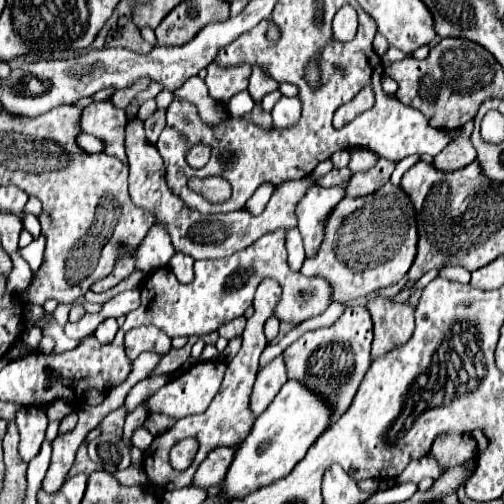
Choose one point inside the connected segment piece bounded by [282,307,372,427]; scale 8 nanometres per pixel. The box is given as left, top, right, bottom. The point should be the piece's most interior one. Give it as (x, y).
(332, 361)

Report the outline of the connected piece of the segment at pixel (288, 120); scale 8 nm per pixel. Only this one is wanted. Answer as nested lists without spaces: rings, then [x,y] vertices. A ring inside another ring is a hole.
[[[282,97],[272,109],[274,129],[288,129],[300,121],[300,97]]]

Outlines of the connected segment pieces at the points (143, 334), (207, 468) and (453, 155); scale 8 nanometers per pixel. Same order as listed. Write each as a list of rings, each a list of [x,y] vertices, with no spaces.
[[[136,327],[126,333],[126,355],[130,361],[136,361],[136,357],[144,351],[160,353],[164,357],[170,351],[170,337],[166,333],[160,333],[156,327]]]
[[[216,449],[216,451],[208,453],[208,457],[200,463],[196,477],[192,479],[192,487],[210,489],[212,485],[218,485],[228,471],[228,465],[232,461],[234,451],[236,449]]]
[[[460,137],[456,141],[450,141],[450,145],[432,159],[432,165],[440,171],[454,171],[458,167],[470,165],[474,159],[476,151],[472,149],[470,141],[466,137]]]

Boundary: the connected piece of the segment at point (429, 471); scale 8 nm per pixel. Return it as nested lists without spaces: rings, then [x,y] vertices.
[[[426,455],[426,457],[422,457],[422,459],[416,459],[416,461],[412,461],[406,469],[404,469],[404,473],[398,477],[398,483],[408,483],[408,481],[412,481],[412,483],[420,483],[422,479],[426,479],[426,477],[432,477],[432,479],[438,479],[440,477],[440,467],[438,467],[438,463],[432,459],[432,455]]]

